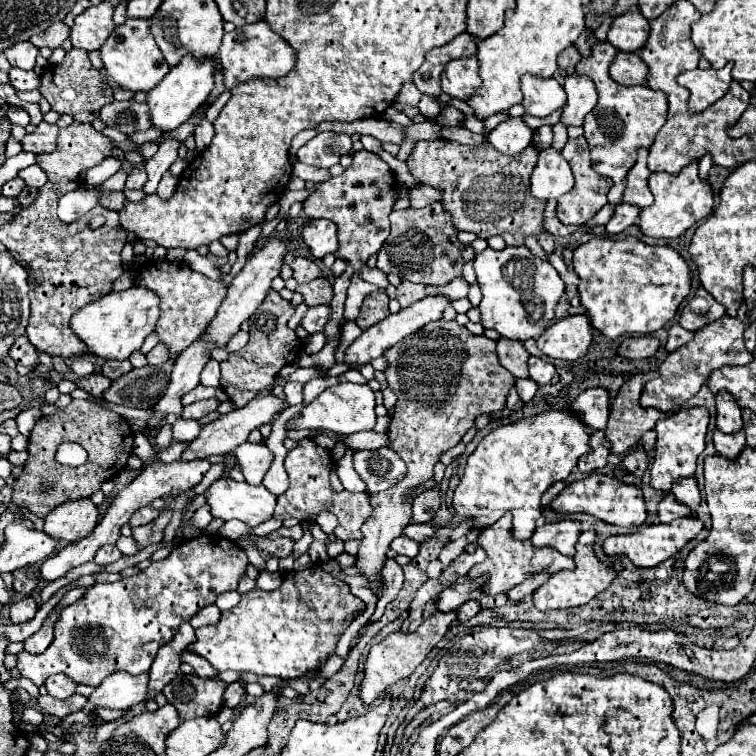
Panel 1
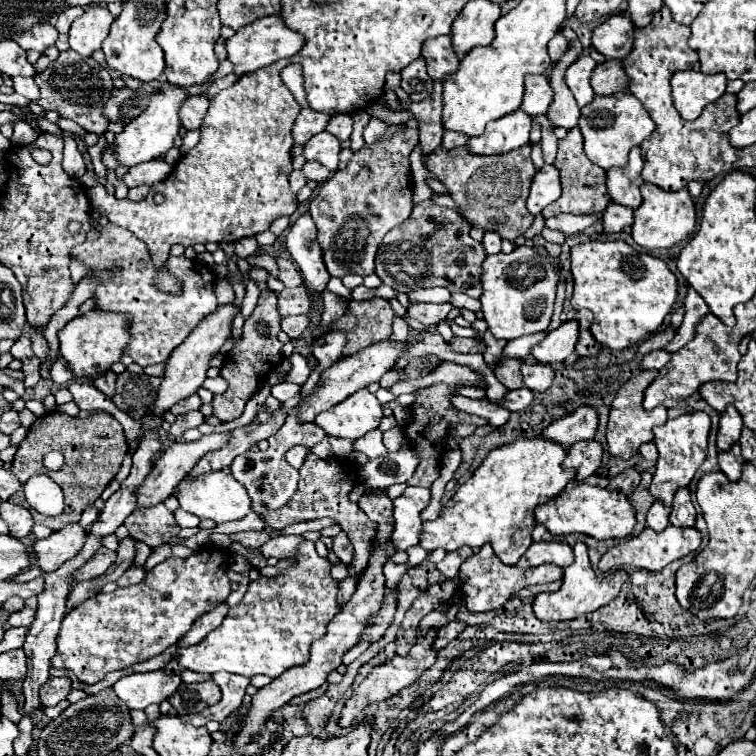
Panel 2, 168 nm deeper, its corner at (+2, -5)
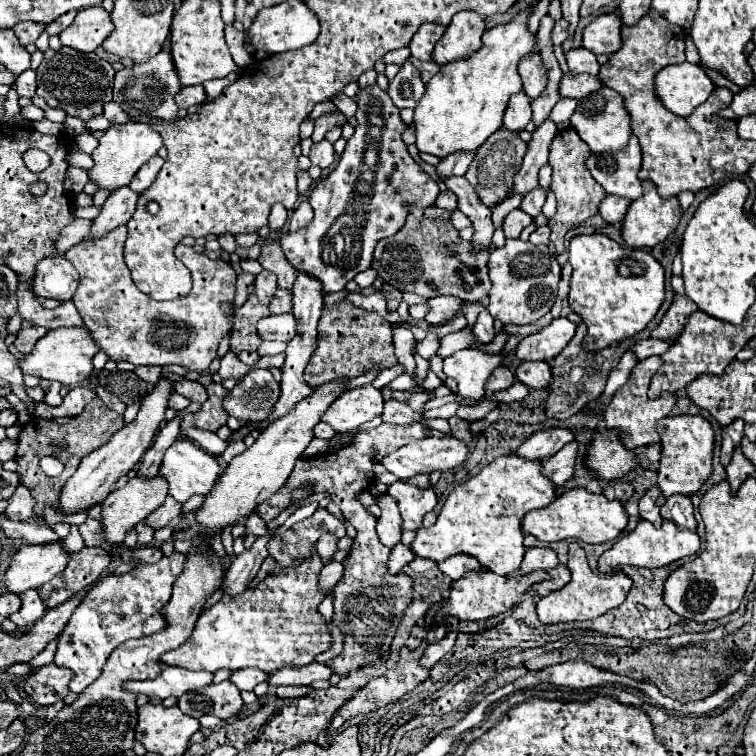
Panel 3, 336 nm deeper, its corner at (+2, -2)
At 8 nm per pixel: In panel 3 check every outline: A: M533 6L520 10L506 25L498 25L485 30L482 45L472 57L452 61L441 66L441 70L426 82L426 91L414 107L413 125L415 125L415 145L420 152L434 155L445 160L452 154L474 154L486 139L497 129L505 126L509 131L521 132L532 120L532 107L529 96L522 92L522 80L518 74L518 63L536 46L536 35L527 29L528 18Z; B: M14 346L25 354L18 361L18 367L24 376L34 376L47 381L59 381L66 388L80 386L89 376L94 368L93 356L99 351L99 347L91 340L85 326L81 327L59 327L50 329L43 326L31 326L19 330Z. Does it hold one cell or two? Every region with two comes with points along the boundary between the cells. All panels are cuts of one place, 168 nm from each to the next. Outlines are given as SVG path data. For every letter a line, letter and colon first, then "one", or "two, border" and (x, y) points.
A: two, border (521, 92), (513, 94), (508, 99), (502, 118), (503, 125)
B: two, border (47, 329), (37, 342), (25, 354)

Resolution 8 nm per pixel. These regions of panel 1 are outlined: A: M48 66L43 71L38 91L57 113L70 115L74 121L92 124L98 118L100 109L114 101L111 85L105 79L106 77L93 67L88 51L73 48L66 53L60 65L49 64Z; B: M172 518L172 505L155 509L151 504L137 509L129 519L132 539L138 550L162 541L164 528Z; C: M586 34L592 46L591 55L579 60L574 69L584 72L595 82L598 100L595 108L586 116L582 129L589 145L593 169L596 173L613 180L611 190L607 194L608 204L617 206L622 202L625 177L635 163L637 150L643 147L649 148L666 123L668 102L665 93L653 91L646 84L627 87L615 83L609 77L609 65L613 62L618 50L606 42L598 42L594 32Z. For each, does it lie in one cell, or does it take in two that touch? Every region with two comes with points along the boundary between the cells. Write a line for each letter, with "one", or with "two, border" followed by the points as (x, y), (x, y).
A: one
B: two, border (164, 509), (155, 520), (132, 528)
C: one

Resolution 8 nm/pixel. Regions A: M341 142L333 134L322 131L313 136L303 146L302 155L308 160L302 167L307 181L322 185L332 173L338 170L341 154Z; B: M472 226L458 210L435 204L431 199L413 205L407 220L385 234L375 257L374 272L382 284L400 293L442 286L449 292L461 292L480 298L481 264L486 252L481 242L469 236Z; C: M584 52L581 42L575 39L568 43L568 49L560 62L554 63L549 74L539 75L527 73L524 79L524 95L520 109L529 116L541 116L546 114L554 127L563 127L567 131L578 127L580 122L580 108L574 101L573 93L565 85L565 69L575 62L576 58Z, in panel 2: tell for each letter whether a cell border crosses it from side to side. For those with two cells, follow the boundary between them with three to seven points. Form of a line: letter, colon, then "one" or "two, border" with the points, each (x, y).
A: two, border (308, 161), (318, 161), (331, 173)
B: one
C: two, border (549, 74), (548, 78), (553, 90), (553, 99), (548, 107), (547, 114)

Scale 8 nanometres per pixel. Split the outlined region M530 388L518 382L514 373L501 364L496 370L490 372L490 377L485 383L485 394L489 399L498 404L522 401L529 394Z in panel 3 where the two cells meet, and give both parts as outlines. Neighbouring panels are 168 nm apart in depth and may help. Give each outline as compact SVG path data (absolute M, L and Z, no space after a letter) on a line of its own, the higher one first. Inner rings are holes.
M501 364L500 367L496 367L496 370L490 372L490 377L486 380L486 397L493 392L502 391L502 389L511 387L515 383L515 380L514 373L508 367Z
M515 380L515 383L502 391L493 392L488 395L489 399L495 400L498 404L514 403L516 401L522 401L529 394L530 388L527 388L523 383Z

